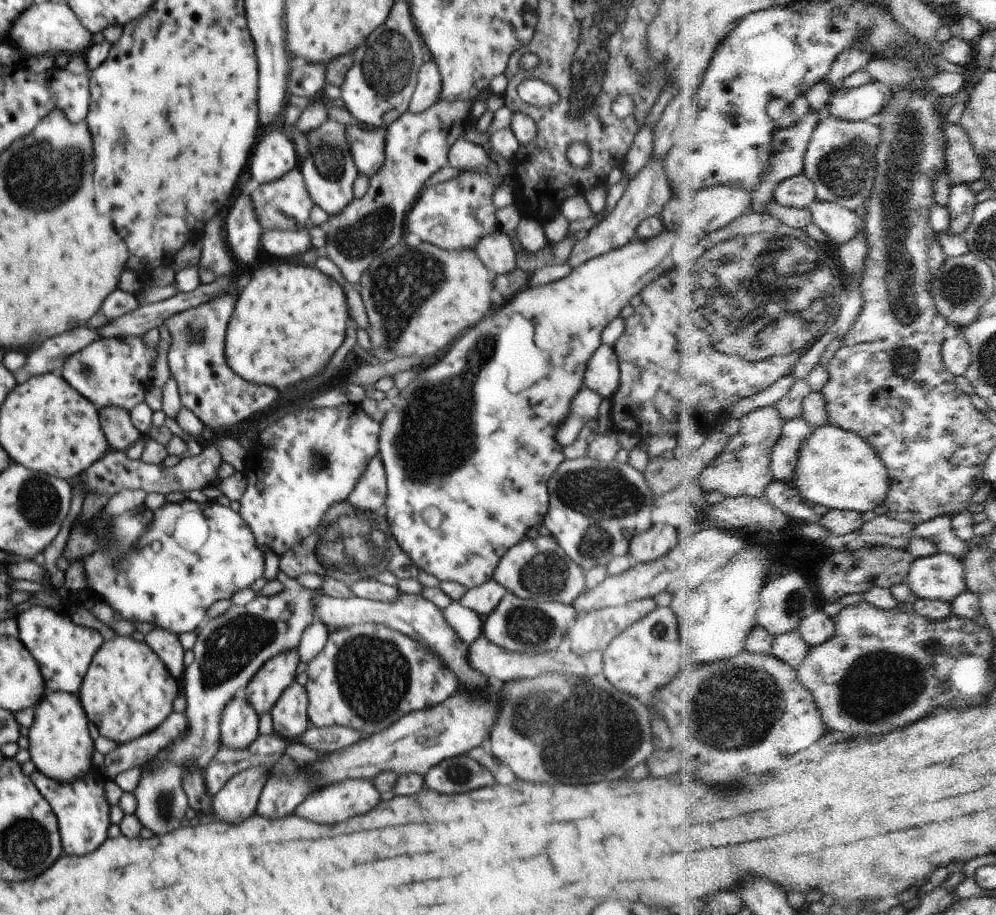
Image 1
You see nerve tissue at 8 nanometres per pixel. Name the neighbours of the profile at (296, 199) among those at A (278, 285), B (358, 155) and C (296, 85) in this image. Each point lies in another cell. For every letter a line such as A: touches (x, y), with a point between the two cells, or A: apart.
A: apart
B: apart
C: apart

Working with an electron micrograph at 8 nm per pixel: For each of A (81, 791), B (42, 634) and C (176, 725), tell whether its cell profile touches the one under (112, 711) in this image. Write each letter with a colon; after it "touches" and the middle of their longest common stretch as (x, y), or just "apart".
A: apart
B: touches (89, 666)
C: touches (147, 732)

